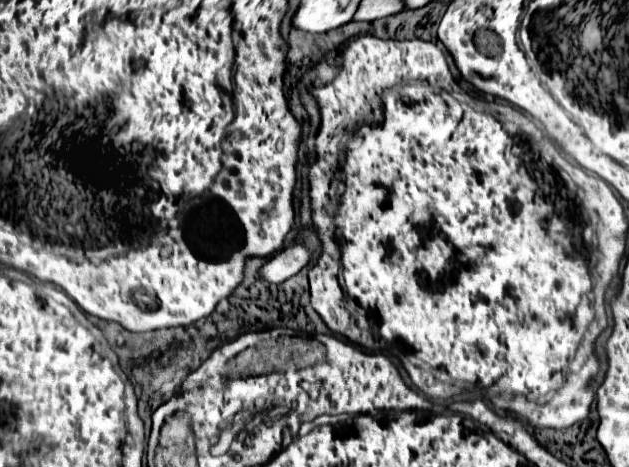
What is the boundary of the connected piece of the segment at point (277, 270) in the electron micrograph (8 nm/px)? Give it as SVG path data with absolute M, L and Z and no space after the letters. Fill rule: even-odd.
M293 244L289 248L283 248L277 252L261 270L263 278L271 284L281 284L287 278L295 276L301 268L305 268L311 262L311 252L305 244Z

